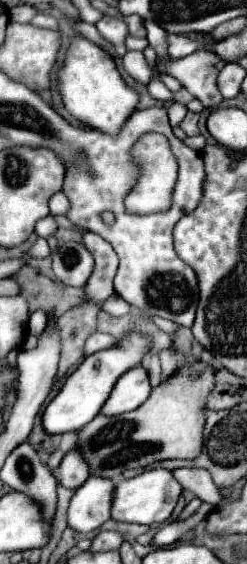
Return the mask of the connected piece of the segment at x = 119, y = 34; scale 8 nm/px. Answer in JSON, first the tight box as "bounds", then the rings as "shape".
{"bounds":[96,19,128,57],"shape":[[[102,19],[102,21],[96,23],[96,27],[98,27],[98,31],[102,33],[102,37],[106,37],[106,39],[116,47],[118,57],[124,57],[124,53],[126,53],[124,39],[128,37],[126,23],[120,21],[120,19]]]}

